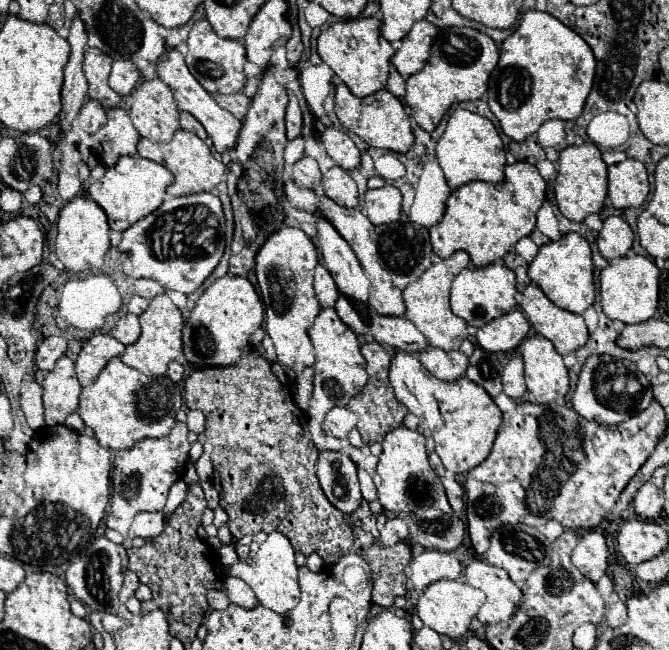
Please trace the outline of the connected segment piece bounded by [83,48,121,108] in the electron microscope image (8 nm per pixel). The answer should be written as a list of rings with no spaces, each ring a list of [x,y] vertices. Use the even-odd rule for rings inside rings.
[[[87,48],[83,72],[89,80],[89,98],[101,102],[107,108],[113,108],[121,102],[121,96],[113,92],[107,84],[111,72],[111,58],[105,56],[99,48]]]

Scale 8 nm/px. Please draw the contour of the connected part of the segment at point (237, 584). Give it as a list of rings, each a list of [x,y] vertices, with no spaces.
[[[227,578],[223,584],[225,594],[229,600],[241,608],[253,608],[257,604],[257,596],[253,596],[253,590],[241,580],[241,578]]]

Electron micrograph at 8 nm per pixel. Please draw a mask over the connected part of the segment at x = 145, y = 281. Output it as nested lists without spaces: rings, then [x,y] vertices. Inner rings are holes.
[[[139,278],[139,280],[133,282],[133,286],[135,286],[135,292],[137,292],[139,296],[147,298],[147,300],[153,300],[155,296],[161,296],[161,294],[165,292],[165,290],[161,288],[161,284],[157,284],[157,282],[151,280],[151,278]]]

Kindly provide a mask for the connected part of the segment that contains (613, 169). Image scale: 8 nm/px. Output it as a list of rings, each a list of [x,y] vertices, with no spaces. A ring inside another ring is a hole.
[[[633,158],[608,166],[608,192],[615,208],[641,206],[651,192],[649,174],[645,166]]]

